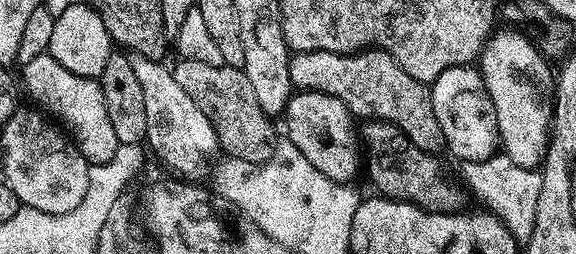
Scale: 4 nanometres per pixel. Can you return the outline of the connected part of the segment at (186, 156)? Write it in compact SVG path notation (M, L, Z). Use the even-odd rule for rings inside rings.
M136 52L130 53L130 58L145 97L146 147L150 151L152 148L169 167L179 172L193 171L218 146L216 125L205 118L201 106L181 90L174 71L168 65L166 68L166 63L150 60Z

